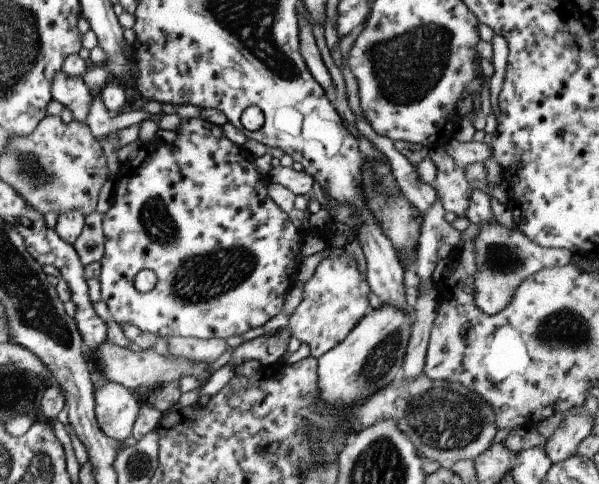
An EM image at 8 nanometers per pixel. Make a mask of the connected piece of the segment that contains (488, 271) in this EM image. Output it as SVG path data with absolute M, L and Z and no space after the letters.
M477 189L470 194L469 206L465 210L469 224L477 227L473 238L475 250L475 276L473 276L473 302L481 314L491 316L501 312L513 298L515 288L543 268L553 268L569 264L570 252L561 248L539 246L522 235L517 228L505 228L499 224L489 208L488 196Z

